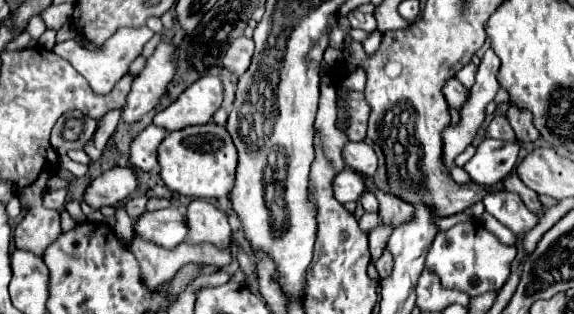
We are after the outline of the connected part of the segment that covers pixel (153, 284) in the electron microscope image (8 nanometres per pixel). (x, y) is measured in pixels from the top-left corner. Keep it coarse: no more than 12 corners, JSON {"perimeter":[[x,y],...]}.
{"perimeter":[[133,238],[139,260],[151,290],[171,280],[189,262],[223,268],[229,250],[181,242],[173,250]]}

